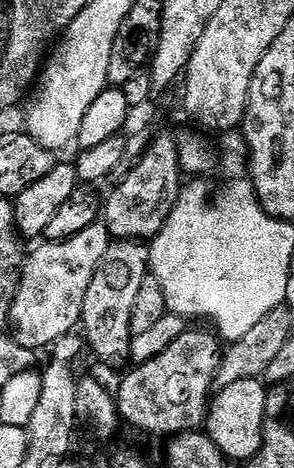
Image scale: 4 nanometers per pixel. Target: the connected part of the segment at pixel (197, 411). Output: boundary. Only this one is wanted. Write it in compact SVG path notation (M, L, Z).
M193 329L181 333L156 359L134 365L123 379L122 386L116 389L116 400L119 418L125 424L127 421L132 428L161 439L203 428L224 345L213 332Z

